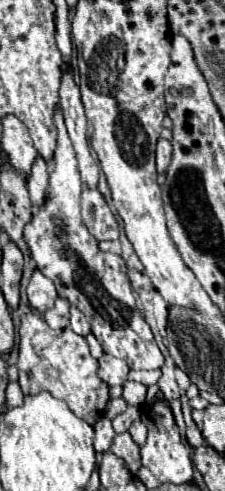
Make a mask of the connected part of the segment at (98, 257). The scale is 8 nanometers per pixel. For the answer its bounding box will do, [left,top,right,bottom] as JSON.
[24,194,164,370]

